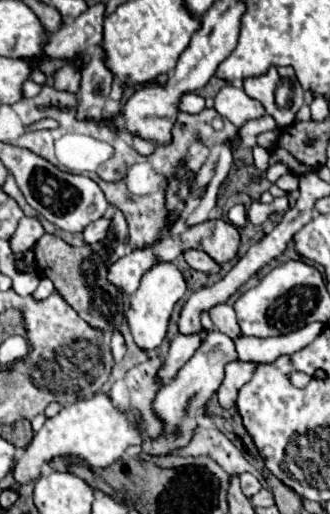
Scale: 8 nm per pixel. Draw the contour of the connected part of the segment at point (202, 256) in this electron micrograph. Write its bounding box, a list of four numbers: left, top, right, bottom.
[183,249,219,273]

